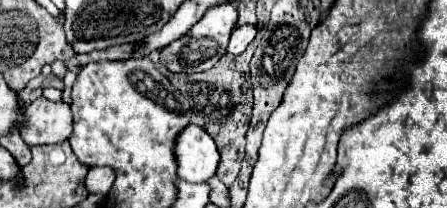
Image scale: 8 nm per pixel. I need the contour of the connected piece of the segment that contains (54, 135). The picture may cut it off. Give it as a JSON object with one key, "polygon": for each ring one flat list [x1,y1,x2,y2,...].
{"polygon":[[44,96,36,98,26,106,22,140,28,146,36,144,58,144,68,140,72,132,72,112,64,102,50,102]]}

